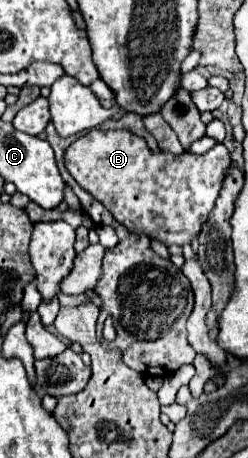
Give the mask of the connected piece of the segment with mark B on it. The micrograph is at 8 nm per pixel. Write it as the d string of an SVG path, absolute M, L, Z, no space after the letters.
M92 129L90 133L76 139L66 151L66 169L76 179L76 183L86 189L94 199L98 199L120 225L138 235L148 235L154 241L170 245L186 245L198 239L206 217L216 205L218 193L222 189L222 177L230 171L232 159L228 149L220 143L206 151L204 155L194 153L168 153L168 151L150 151L146 141L130 131L100 131Z

